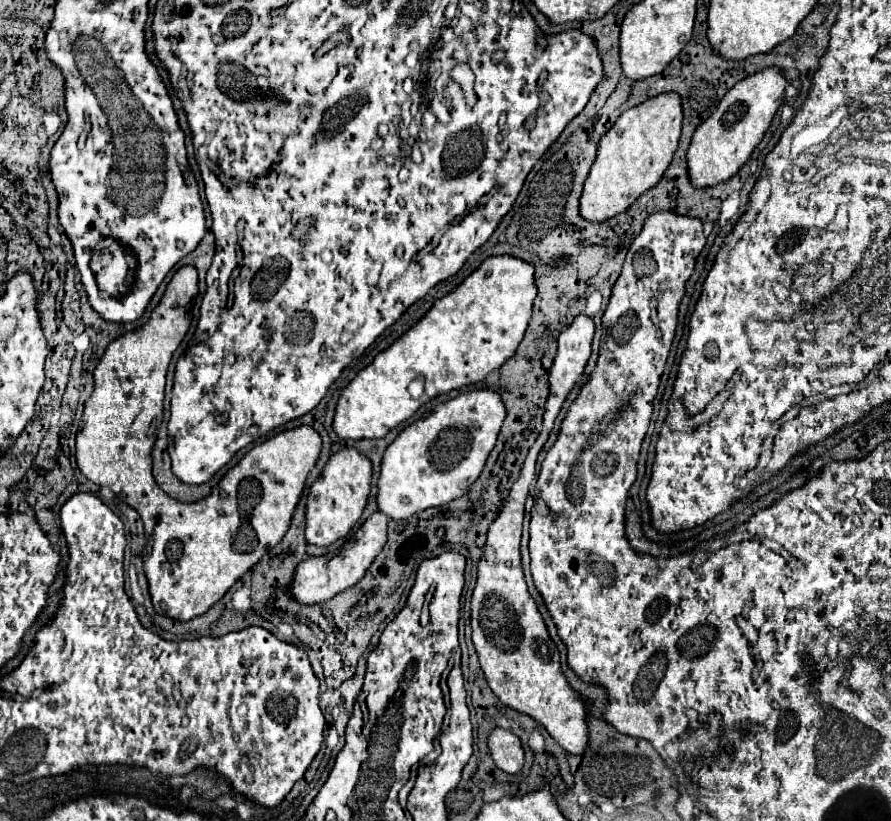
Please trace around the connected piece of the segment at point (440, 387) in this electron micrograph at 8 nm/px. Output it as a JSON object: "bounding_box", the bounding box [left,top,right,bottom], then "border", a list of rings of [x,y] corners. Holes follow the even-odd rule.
{"bounding_box":[333,254,537,438],"border":[[[511,254],[503,256],[491,256],[487,258],[473,274],[469,274],[453,292],[443,296],[433,304],[433,308],[413,326],[409,328],[399,340],[395,340],[387,350],[379,352],[375,360],[365,366],[341,392],[341,398],[337,402],[333,428],[339,438],[383,438],[387,430],[393,430],[401,422],[409,420],[419,406],[429,402],[431,398],[463,388],[467,384],[475,384],[487,378],[493,370],[501,368],[501,364],[511,358],[523,340],[523,334],[531,320],[531,308],[533,300],[537,296],[537,284],[535,284],[535,266],[519,260]],[[415,378],[423,378],[425,392],[419,398],[413,398],[409,394],[409,384]]]}

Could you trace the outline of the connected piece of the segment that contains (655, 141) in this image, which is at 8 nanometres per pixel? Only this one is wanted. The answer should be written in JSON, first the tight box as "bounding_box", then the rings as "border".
{"bounding_box":[581,92,683,222],"border":[[[663,92],[623,112],[599,142],[599,152],[581,196],[581,216],[591,222],[605,222],[625,212],[645,190],[653,188],[673,160],[681,136],[681,124],[683,102],[675,92]]]}

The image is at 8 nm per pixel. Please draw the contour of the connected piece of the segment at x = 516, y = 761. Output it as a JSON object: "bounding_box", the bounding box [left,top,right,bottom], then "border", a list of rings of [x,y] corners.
{"bounding_box":[489,728,525,774],"border":[[[495,728],[489,736],[489,750],[495,764],[509,774],[517,774],[525,762],[521,740],[509,730]]]}

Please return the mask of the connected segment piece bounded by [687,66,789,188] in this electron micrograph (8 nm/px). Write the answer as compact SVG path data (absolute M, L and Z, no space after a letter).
M771 66L743 78L725 94L717 110L693 134L687 152L689 176L693 186L715 186L737 174L737 170L749 160L751 152L763 140L763 134L767 132L779 106L787 100L787 86L789 78L785 76L785 72L777 66Z

